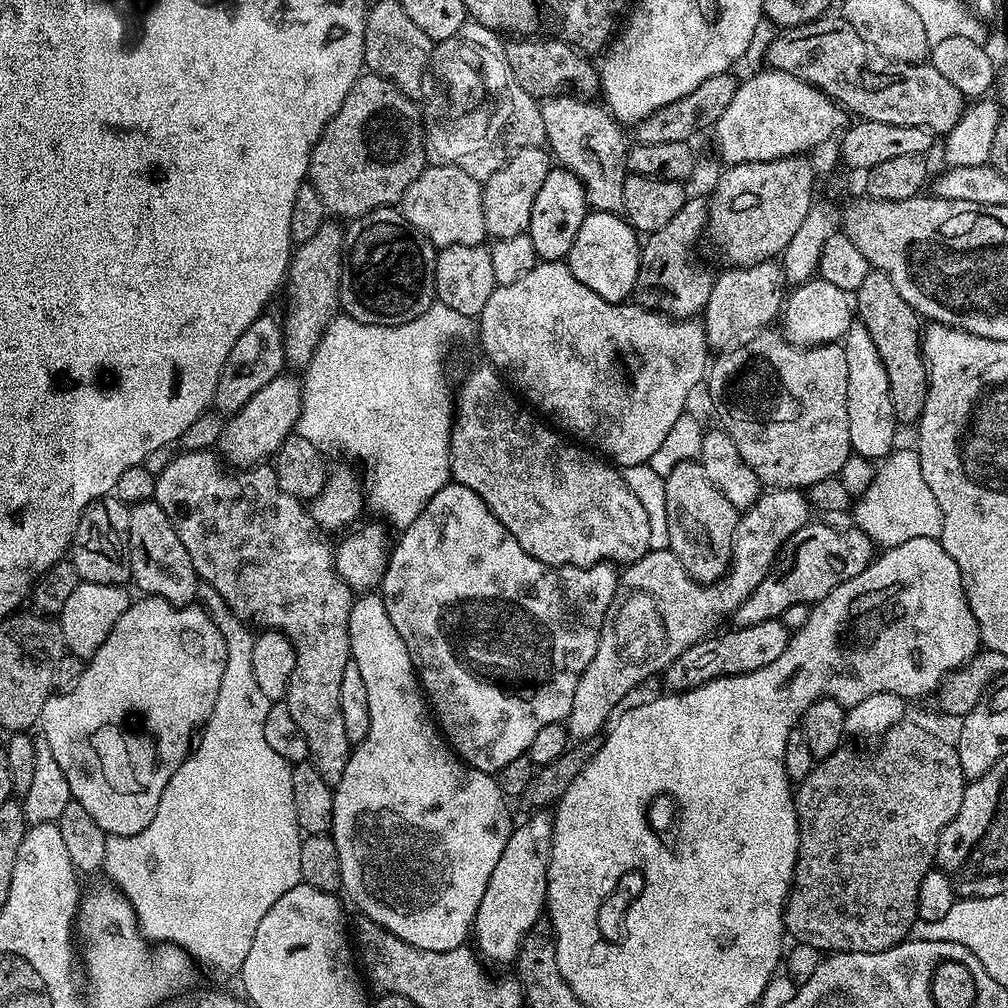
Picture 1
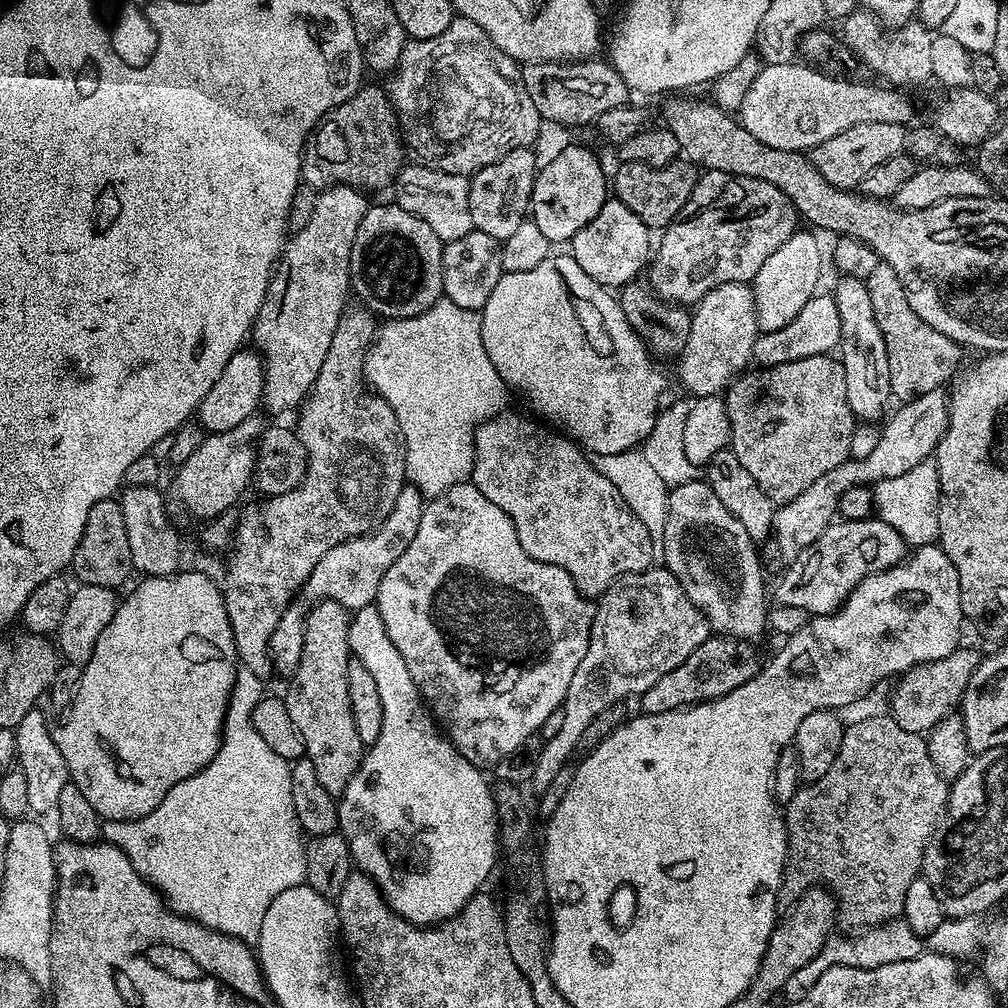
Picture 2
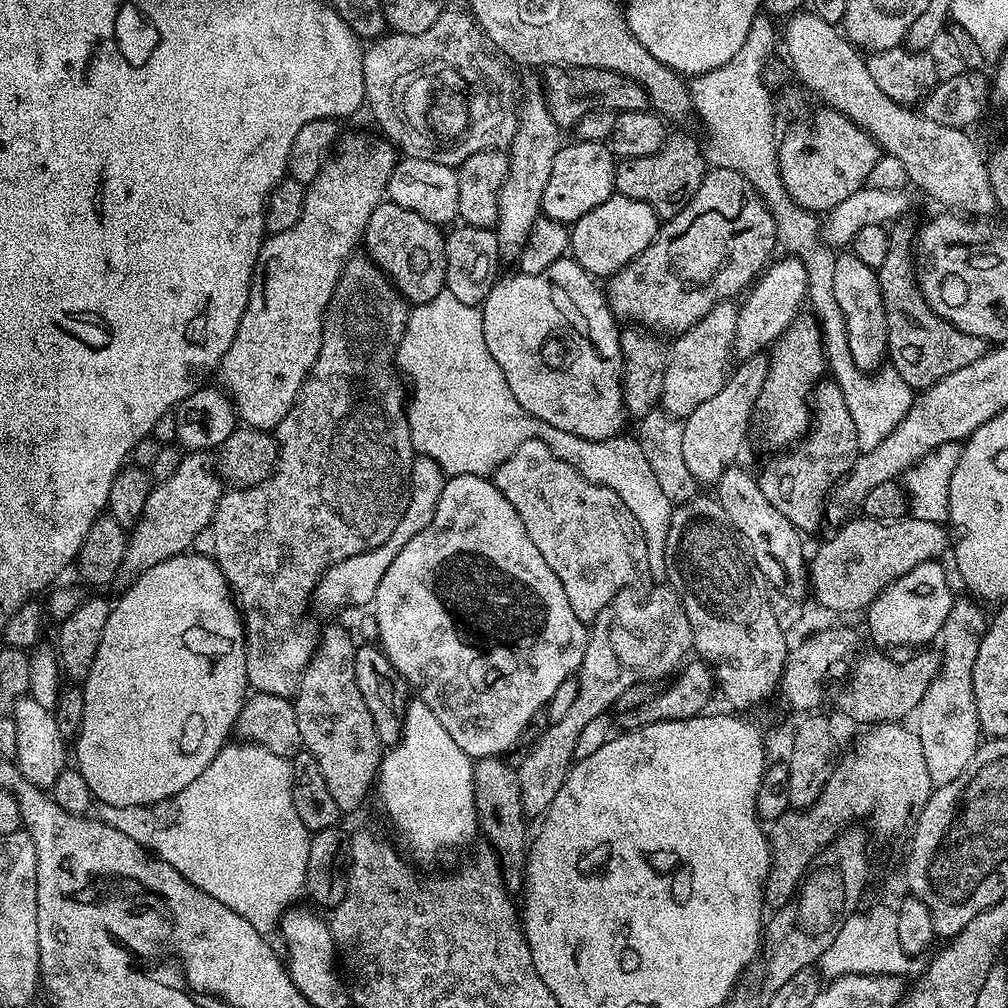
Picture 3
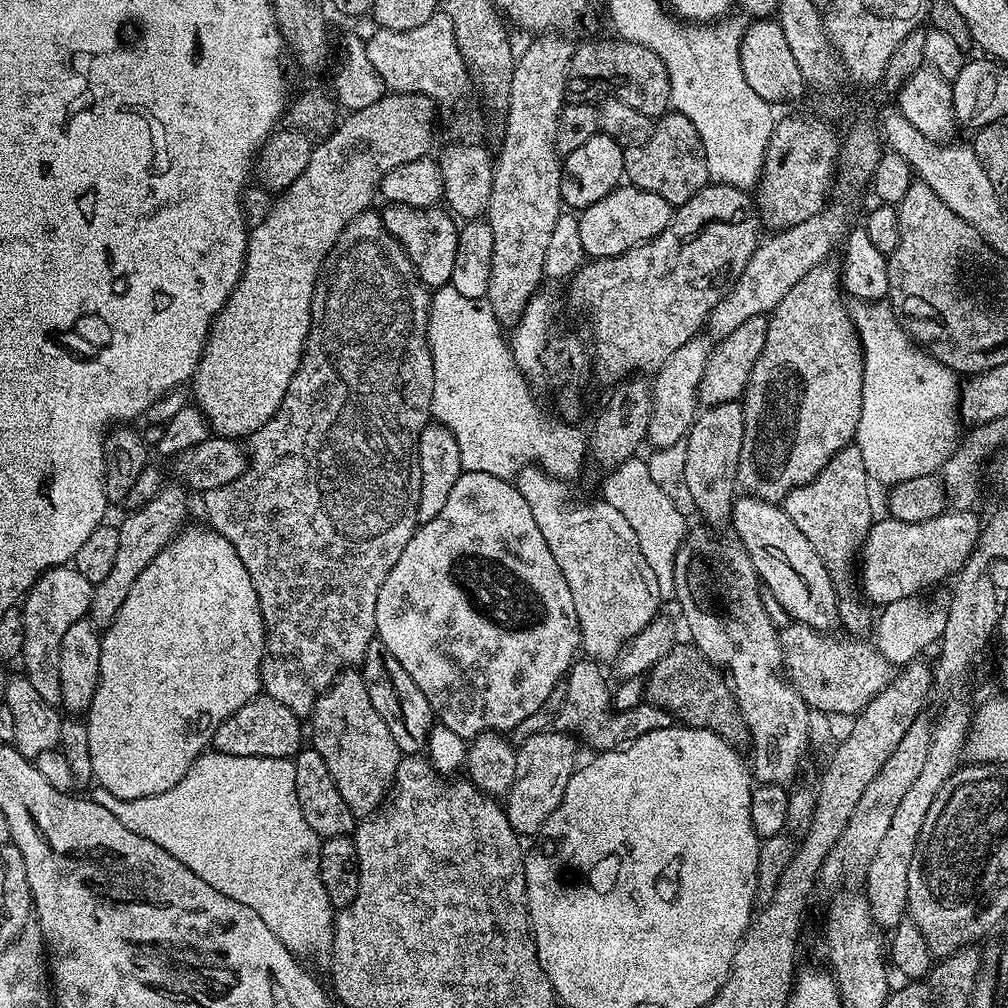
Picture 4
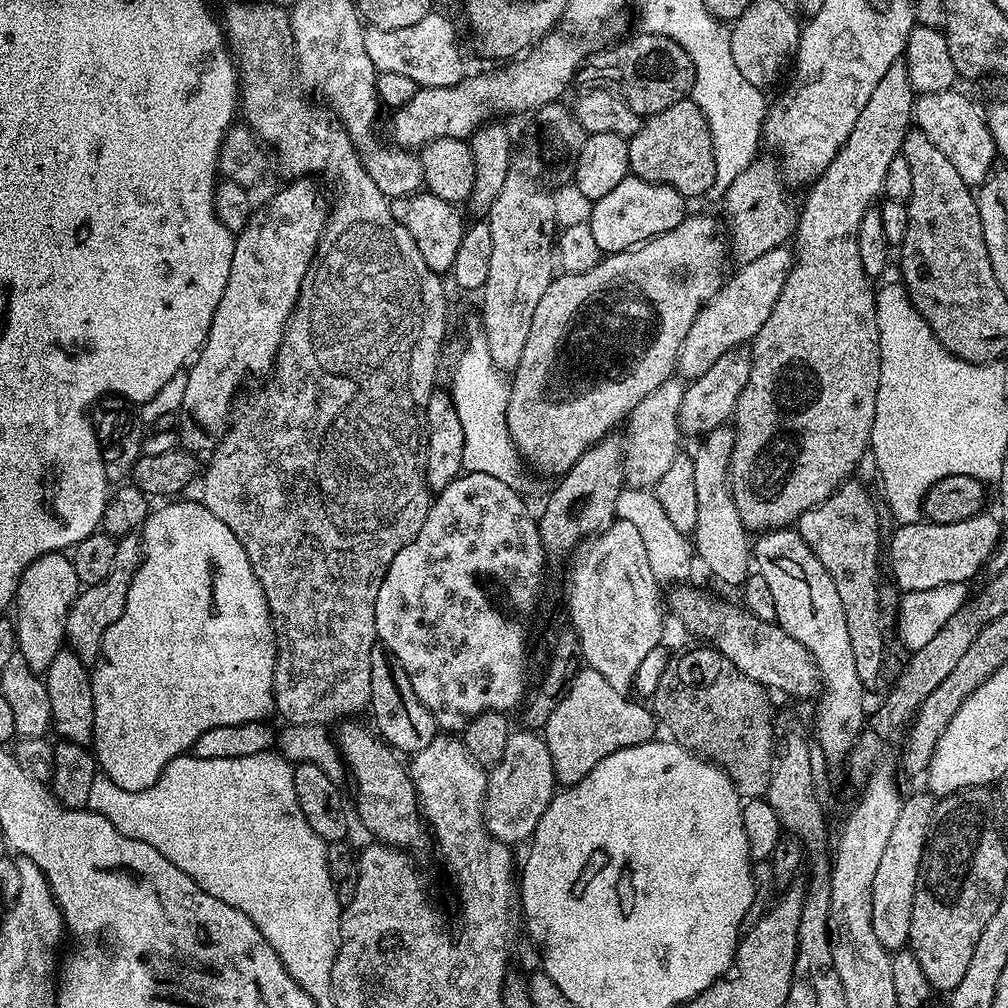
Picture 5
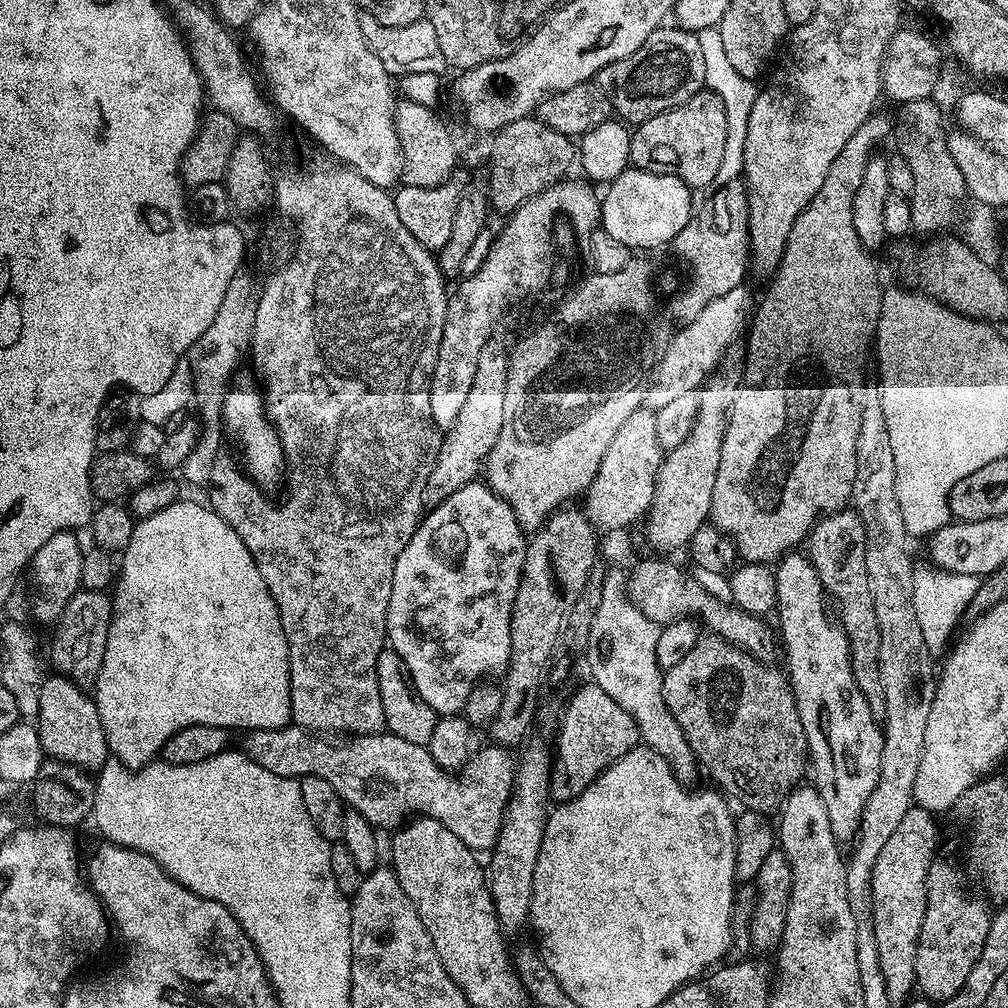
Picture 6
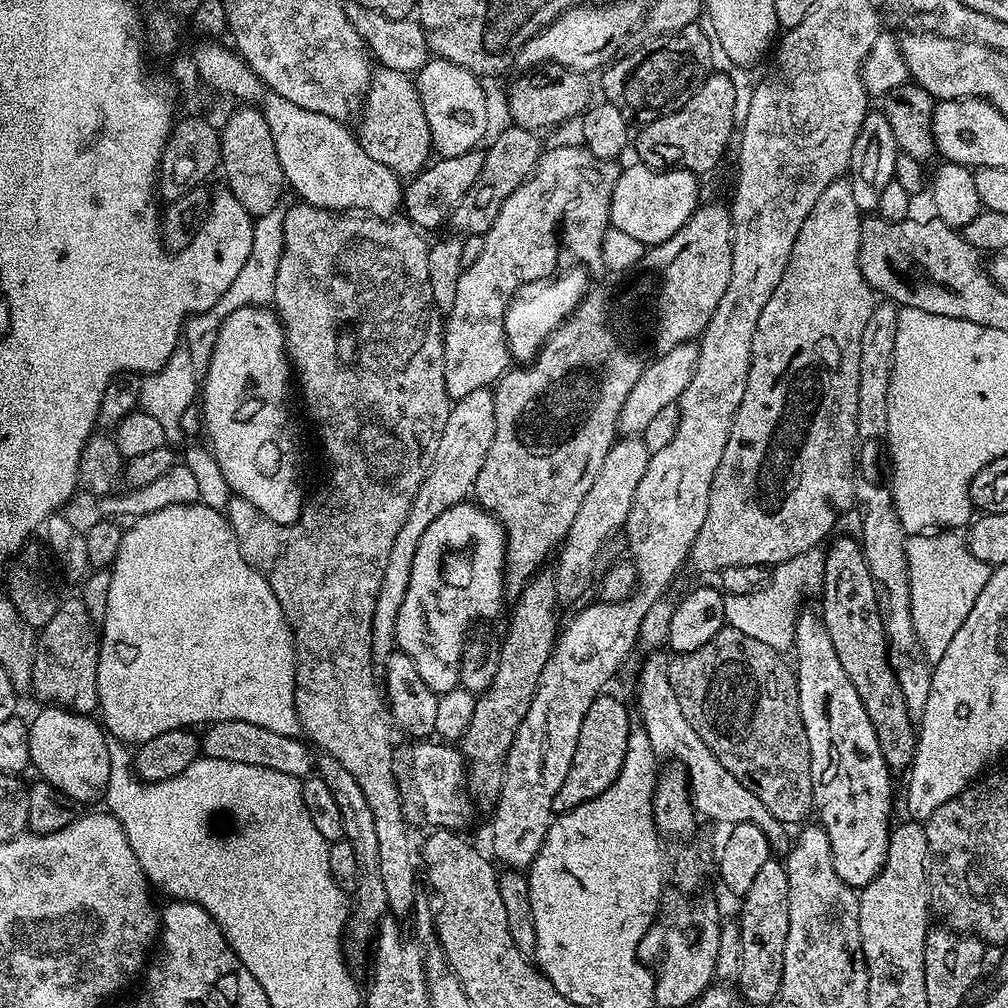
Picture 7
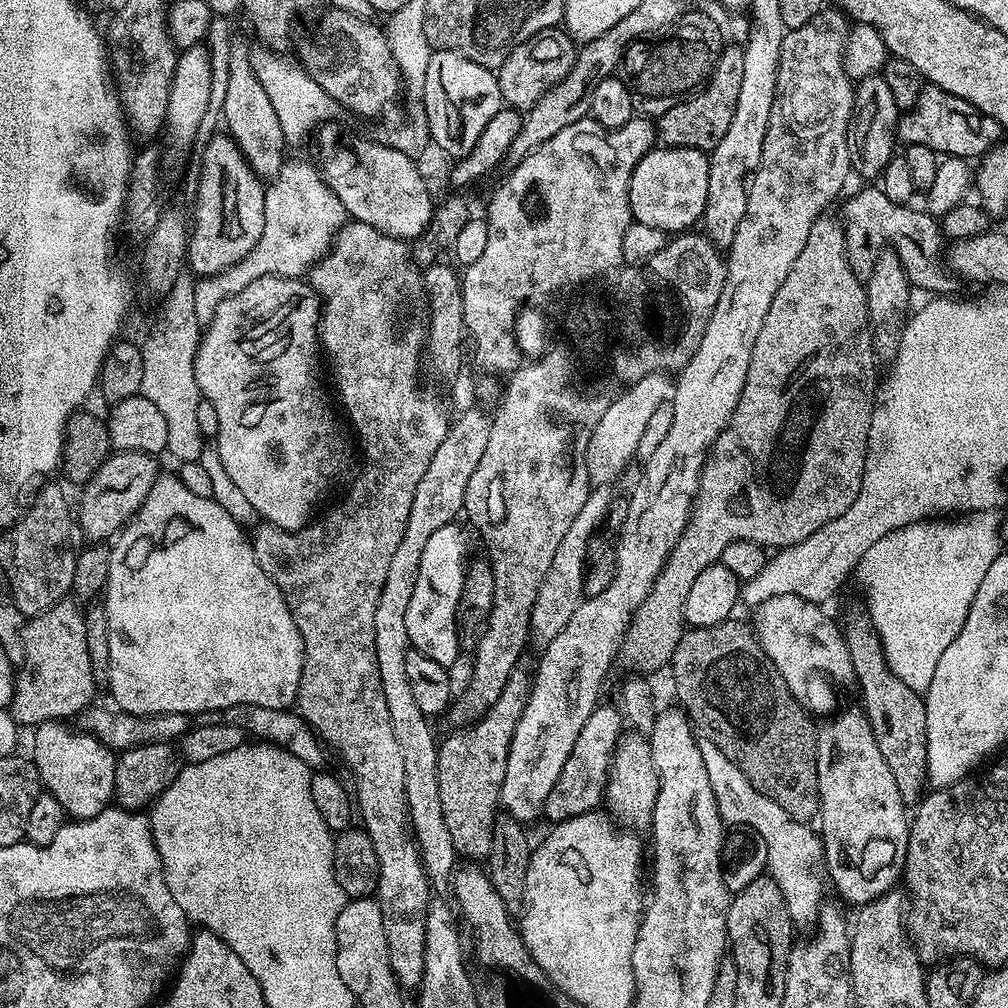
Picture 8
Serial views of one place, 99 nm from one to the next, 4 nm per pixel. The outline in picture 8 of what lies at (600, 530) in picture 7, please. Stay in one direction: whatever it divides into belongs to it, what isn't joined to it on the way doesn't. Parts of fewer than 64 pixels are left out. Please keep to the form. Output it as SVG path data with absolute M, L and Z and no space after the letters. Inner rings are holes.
M596 486L589 491L586 503L582 510L578 510L578 515L574 517L574 522L570 522L570 527L566 529L566 534L562 538L562 543L558 545L558 551L554 553L554 562L550 562L550 570L546 570L546 578L542 578L542 586L538 586L538 598L534 598L534 610L530 618L530 640L533 645L543 646L554 642L562 630L566 630L566 622L574 618L574 610L584 601L584 574L590 555L588 543L592 540L592 535L600 528L600 523L608 516L608 511L612 508L612 491L608 486Z

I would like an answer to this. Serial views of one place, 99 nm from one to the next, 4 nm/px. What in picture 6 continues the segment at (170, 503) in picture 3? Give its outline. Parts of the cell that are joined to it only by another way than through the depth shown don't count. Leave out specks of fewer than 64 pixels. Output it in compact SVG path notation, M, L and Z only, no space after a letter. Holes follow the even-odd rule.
M79 590L68 600L64 612L55 625L56 637L52 640L52 664L57 673L70 678L79 688L91 689L98 678L98 670L102 670L102 658L106 654L106 642L108 631L112 625L112 614L114 611L114 600L107 591L90 592Z

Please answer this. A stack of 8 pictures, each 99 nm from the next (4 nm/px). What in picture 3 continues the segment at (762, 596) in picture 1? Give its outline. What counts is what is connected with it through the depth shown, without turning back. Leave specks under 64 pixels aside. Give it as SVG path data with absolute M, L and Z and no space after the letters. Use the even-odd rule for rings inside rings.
M857 518L849 519L847 522L839 525L839 527L835 529L836 533L834 533L833 536L830 537L829 540L817 550L816 557L811 557L810 560L808 578L810 581L811 595L816 595L817 602L820 603L822 607L829 608L832 612L860 612L863 608L864 611L871 609L871 606L875 600L877 600L877 598L880 597L880 594L886 591L886 589L889 588L895 580L902 578L906 574L910 574L922 562L943 557L943 552L946 551L947 548L949 551L950 548L950 532L943 523L935 524L932 521L922 521L915 518L901 518L899 520L870 520L867 518L859 518L860 520L856 519Z

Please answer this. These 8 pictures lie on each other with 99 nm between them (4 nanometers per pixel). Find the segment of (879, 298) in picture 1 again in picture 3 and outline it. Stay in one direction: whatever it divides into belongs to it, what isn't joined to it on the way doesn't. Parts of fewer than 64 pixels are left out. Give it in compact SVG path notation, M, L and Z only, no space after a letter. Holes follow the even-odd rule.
M896 222L891 225L888 237L890 250L886 253L886 262L878 269L882 302L886 306L886 326L888 327L888 356L891 367L898 370L898 374L914 390L931 388L946 374L954 374L954 370L962 370L962 366L970 366L970 362L978 362L986 351L986 341L974 334L966 334L946 322L924 300L918 283L918 268L914 263L914 228L908 222Z

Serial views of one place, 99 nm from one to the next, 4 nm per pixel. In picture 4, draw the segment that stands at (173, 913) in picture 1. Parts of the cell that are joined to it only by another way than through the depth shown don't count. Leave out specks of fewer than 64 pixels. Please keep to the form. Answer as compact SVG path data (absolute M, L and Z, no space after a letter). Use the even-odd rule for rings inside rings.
M215 750L205 751L186 770L178 786L170 786L162 794L150 798L123 800L114 798L110 790L93 787L90 799L98 806L106 806L126 830L150 838L154 846L162 846L166 854L178 858L182 866L194 870L202 882L214 886L218 894L250 906L258 918L274 930L278 942L282 942L297 957L327 953L332 947L334 909L326 898L326 886L320 877L320 846L322 837L314 834L298 806L298 790L294 790L294 759L289 758L238 758Z

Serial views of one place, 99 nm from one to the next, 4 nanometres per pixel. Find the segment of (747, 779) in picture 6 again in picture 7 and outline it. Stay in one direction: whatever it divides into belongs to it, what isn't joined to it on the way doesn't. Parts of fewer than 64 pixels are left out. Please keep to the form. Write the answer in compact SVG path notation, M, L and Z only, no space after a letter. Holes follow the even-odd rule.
M725 626L696 650L673 655L668 677L670 686L674 686L674 698L678 698L678 706L682 706L682 714L686 714L690 726L694 726L702 742L710 746L726 770L760 799L775 820L785 826L800 826L805 823L804 816L811 817L814 812L810 746L806 726L802 726L796 674L784 659L781 653L766 646L766 642L758 642L758 638L742 634L742 630Z

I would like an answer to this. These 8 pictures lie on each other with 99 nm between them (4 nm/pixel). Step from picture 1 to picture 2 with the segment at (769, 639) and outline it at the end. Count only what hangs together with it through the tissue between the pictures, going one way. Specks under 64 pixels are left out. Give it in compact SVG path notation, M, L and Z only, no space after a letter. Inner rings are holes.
M709 635L708 640L702 642L686 662L682 662L682 666L674 666L674 670L670 670L670 674L662 674L650 690L640 693L639 711L646 716L666 714L675 708L689 708L691 704L717 700L730 694L730 690L738 690L738 686L750 682L762 667L762 659L752 648L755 647L749 641L737 640L735 636Z

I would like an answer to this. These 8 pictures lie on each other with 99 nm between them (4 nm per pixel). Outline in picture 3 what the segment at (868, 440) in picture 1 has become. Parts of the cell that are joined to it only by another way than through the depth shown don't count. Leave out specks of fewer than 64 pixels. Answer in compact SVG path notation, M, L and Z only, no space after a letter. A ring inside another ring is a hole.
M851 250L841 251L834 266L834 298L842 306L853 365L865 374L877 371L888 356L886 306L882 302L877 269L866 266Z

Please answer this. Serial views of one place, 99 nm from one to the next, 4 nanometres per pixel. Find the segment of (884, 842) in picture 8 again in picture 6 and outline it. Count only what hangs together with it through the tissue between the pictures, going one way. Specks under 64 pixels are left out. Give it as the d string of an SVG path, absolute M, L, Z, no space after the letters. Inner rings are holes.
M793 550L781 556L774 568L777 588L776 608L778 613L780 612L778 636L782 641L782 652L788 655L786 675L792 685L792 693L796 695L798 714L802 718L802 730L806 734L810 776L816 779L813 780L814 786L826 806L826 815L830 817L830 826L837 841L851 841L856 831L860 829L862 810L866 810L866 802L870 794L874 794L874 786L878 784L884 734L878 723L878 717L870 710L862 690L858 690L858 682L854 682L848 639L830 611L830 601L824 594L824 587L818 578L816 568L807 555L799 556L800 554L799 551Z

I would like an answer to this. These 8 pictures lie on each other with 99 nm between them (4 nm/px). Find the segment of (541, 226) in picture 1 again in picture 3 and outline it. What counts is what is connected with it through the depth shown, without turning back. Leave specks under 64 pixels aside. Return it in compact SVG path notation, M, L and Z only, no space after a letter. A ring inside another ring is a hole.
M577 139L576 144L565 143L554 158L554 167L550 170L550 182L546 182L546 194L542 196L542 212L549 220L571 226L582 214L590 214L602 202L609 200L616 192L617 157L607 143L599 140Z

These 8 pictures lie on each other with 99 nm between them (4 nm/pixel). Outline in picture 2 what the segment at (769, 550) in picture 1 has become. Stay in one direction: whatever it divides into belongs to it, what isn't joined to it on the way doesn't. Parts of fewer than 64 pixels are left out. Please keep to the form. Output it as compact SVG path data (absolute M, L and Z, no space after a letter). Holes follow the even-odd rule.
M937 390L901 403L900 409L888 421L886 421L887 419L883 421L883 424L885 423L884 429L882 427L879 429L874 450L870 450L870 454L866 454L866 458L858 458L857 460L849 458L844 463L834 466L834 470L822 474L822 478L818 478L818 482L810 482L810 486L806 486L802 490L802 494L798 494L798 498L787 500L786 503L775 509L770 540L771 543L776 543L776 548L785 556L785 561L792 561L803 548L814 543L834 523L840 510L839 500L850 487L863 484L875 486L883 482L884 479L896 478L910 470L911 467L918 466L919 463L929 459L935 453L942 434L948 429L949 401L946 399L945 393L944 396L942 393L943 391ZM653 566L645 572L631 572L613 580L595 605L586 654L582 654L574 678L570 678L570 690L566 690L563 725L558 734L544 740L531 787L543 794L546 786L554 782L558 770L573 759L572 751L580 748L582 733L594 722L594 714L602 714L611 704L627 701L627 696L636 698L650 690L662 674L682 666L709 635L708 619L690 602L669 568Z

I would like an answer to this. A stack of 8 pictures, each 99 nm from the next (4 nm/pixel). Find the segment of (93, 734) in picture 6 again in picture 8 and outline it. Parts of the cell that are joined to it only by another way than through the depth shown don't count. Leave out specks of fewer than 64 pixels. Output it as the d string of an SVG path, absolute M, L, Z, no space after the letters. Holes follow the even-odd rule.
M58 720L39 725L32 740L30 759L37 766L41 785L62 802L65 813L78 820L89 820L113 803L117 753L91 732L68 726Z

